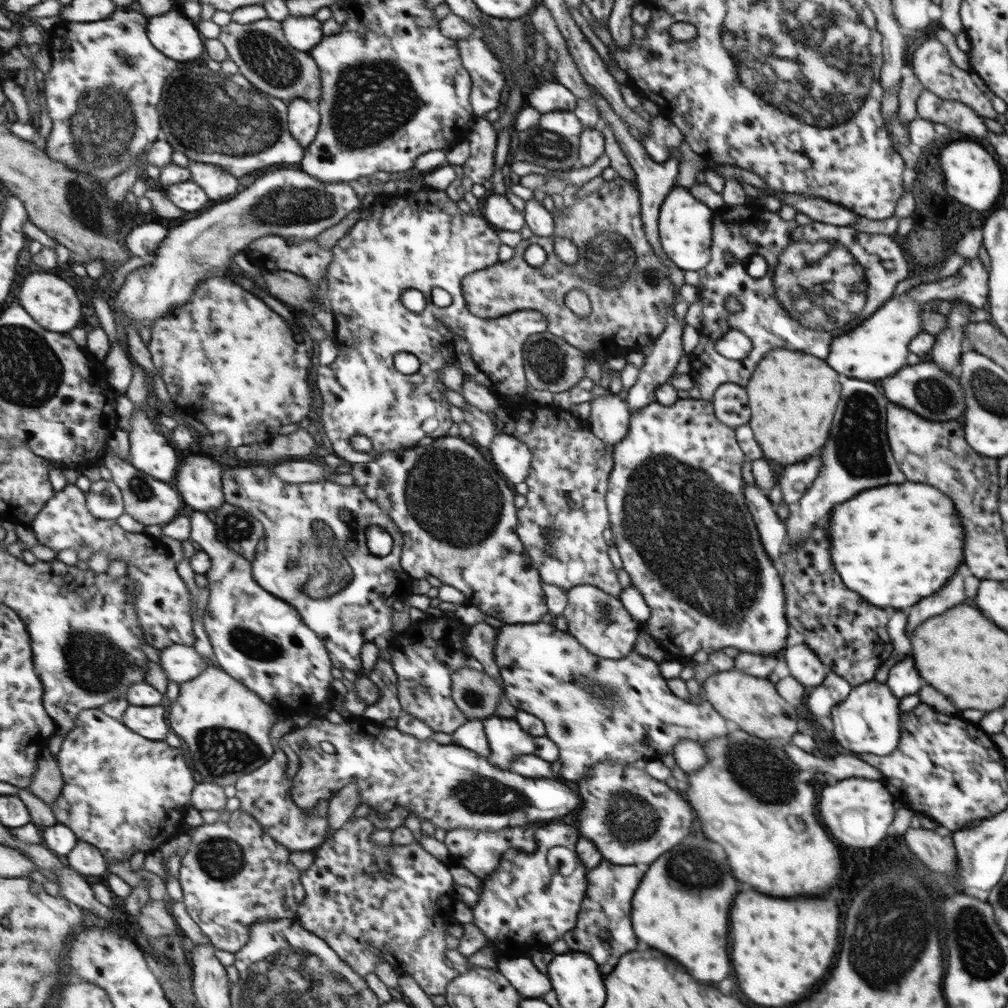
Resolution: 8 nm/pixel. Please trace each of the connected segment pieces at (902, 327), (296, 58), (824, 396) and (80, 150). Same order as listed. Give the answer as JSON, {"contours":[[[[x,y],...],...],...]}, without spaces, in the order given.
{"contours":[[[[906,293],[890,297],[872,316],[865,319],[850,334],[838,336],[832,342],[830,364],[848,378],[858,380],[882,380],[897,375],[908,366],[909,346],[922,330],[922,303]]],[[[263,14],[252,24],[232,22],[223,27],[220,39],[227,46],[230,58],[240,65],[241,73],[260,91],[287,103],[302,98],[315,103],[321,100],[324,94],[322,69],[312,53],[290,44],[282,21]]],[[[780,348],[768,351],[758,362],[745,390],[749,408],[752,408],[749,425],[764,450],[766,460],[790,466],[818,454],[826,444],[834,410],[840,400],[840,382],[838,372],[824,360]]],[[[119,8],[108,20],[86,23],[66,19],[51,31],[48,49],[52,68],[43,78],[43,94],[53,129],[46,151],[70,168],[92,175],[103,185],[133,168],[137,158],[146,155],[153,144],[165,136],[160,104],[165,98],[166,82],[182,63],[162,52],[150,40],[149,22],[150,17],[144,13]]]]}

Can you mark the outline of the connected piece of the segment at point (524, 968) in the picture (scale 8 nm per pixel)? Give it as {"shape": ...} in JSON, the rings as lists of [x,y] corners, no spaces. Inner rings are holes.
{"shape":[[[528,957],[499,958],[497,966],[499,971],[522,992],[526,998],[540,998],[552,986],[550,980],[528,960]]]}

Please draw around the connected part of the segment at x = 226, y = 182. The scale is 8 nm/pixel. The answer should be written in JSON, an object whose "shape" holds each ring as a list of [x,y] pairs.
{"shape":[[[197,161],[193,162],[190,168],[193,172],[193,180],[206,189],[212,202],[240,193],[238,191],[240,180],[225,168]]]}

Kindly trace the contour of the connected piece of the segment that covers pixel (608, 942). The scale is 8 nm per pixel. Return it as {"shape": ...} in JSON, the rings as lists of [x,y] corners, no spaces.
{"shape":[[[601,862],[594,870],[588,870],[589,888],[584,902],[581,904],[581,914],[573,931],[565,932],[562,940],[570,951],[590,952],[598,964],[602,964],[602,972],[612,972],[618,964],[618,958],[636,948],[638,938],[632,926],[632,897],[638,888],[644,872],[638,866],[618,866],[610,862]]]}

